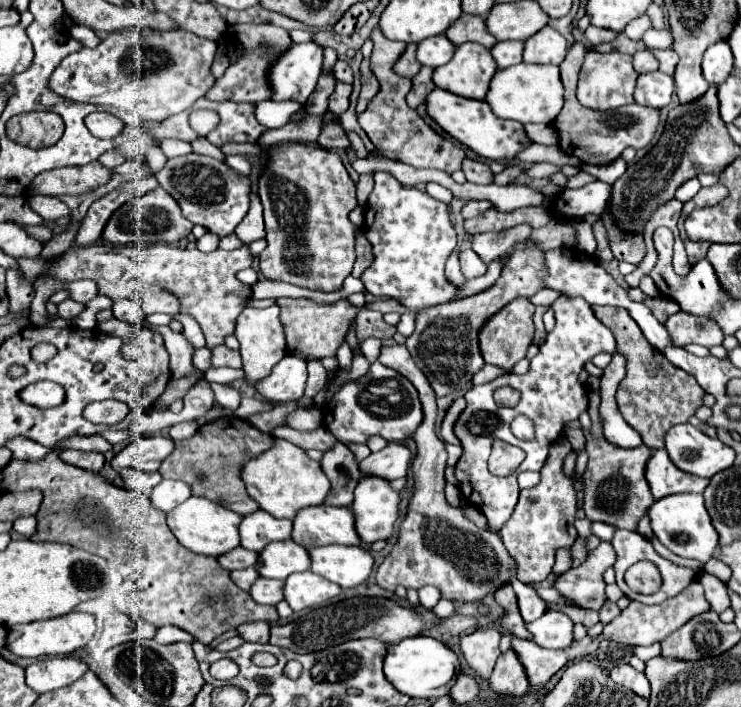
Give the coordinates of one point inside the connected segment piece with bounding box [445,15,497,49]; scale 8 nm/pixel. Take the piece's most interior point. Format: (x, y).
(469, 28)

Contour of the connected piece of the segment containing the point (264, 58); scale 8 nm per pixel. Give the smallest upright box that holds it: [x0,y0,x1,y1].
[207,23,293,103]

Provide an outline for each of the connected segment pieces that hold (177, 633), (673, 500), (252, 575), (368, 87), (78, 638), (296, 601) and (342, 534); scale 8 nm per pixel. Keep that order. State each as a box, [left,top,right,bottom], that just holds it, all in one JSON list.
[[155,625,193,643],[649,493,719,563],[231,567,259,591],[355,59,379,113],[7,611,95,657],[285,571,343,611],[291,507,361,549]]

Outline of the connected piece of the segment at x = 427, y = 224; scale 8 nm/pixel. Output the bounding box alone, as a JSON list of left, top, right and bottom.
[361,171,459,337]

